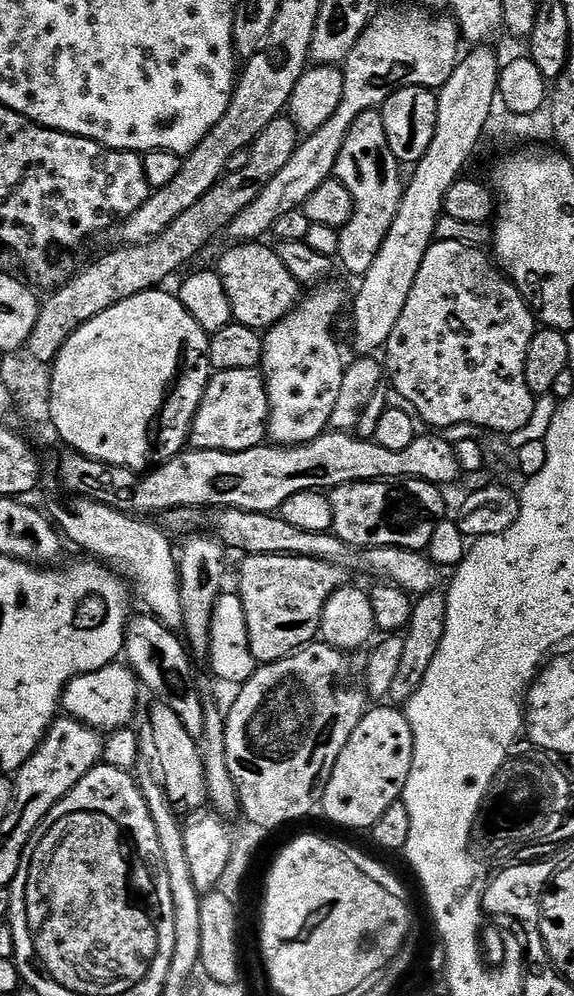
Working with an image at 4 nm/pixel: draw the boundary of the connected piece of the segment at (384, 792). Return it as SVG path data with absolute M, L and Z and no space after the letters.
M376 706L373 712L372 709L365 711L324 788L322 809L334 823L344 828L371 829L388 807L404 795L414 754L410 722L399 707L380 707L384 706Z

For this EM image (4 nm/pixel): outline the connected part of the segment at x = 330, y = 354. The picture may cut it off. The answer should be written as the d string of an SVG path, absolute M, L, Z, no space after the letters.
M332 282L321 283L315 290L309 291L312 293L308 297L305 295L291 312L287 312L262 336L264 353L260 358L260 368L268 391L267 439L276 446L308 444L323 436L331 422L334 404L342 387L346 360L340 357L340 348L332 337L332 319L339 314L344 296L334 285L328 283Z

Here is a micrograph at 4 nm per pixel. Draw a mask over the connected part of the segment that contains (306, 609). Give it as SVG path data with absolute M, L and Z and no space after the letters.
M245 555L240 564L240 588L238 595L250 634L250 650L260 664L272 664L299 652L307 644L313 643L320 634L320 619L326 602L337 590L345 587L345 569L318 558L301 556L249 556Z

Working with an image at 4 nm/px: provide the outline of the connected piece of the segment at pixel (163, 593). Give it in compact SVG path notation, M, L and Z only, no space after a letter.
M67 495L54 497L46 507L52 524L68 540L72 539L84 554L103 562L123 577L131 591L140 595L141 602L148 607L145 609L165 627L183 629L178 552L174 544L172 548L168 541L169 533L158 524L151 524L148 521L151 519L121 512L119 508L111 508L101 504L99 500L93 500L91 496Z

